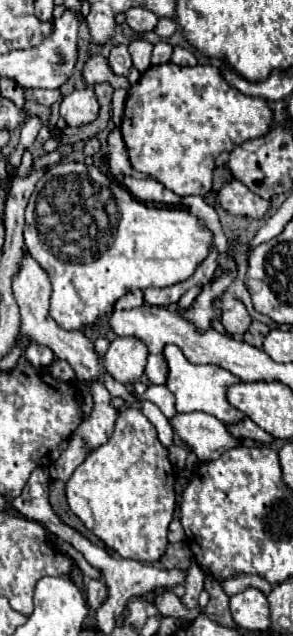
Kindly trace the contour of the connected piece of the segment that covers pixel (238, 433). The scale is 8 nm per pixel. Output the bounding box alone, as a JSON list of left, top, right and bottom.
[231,417,274,443]

